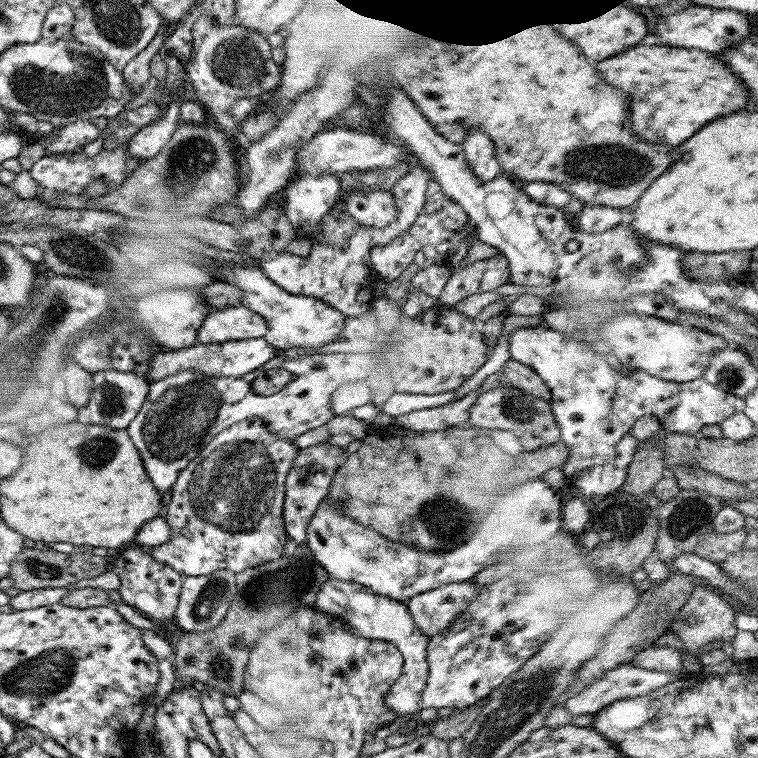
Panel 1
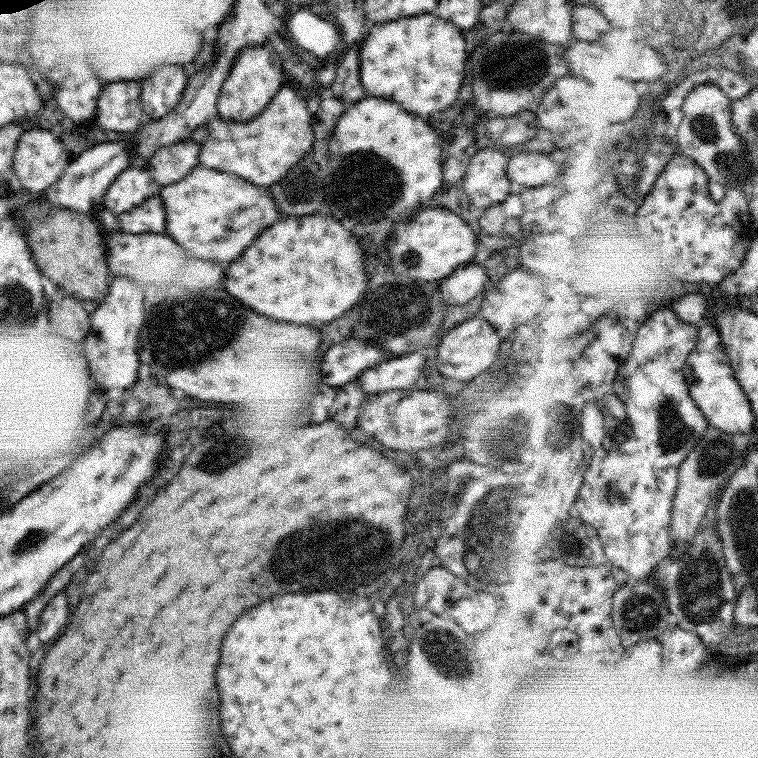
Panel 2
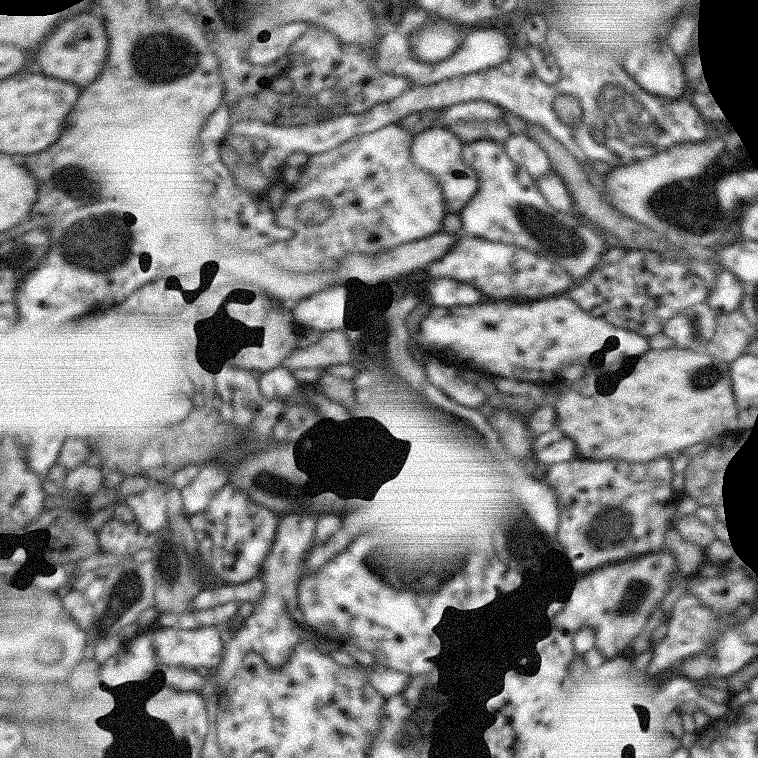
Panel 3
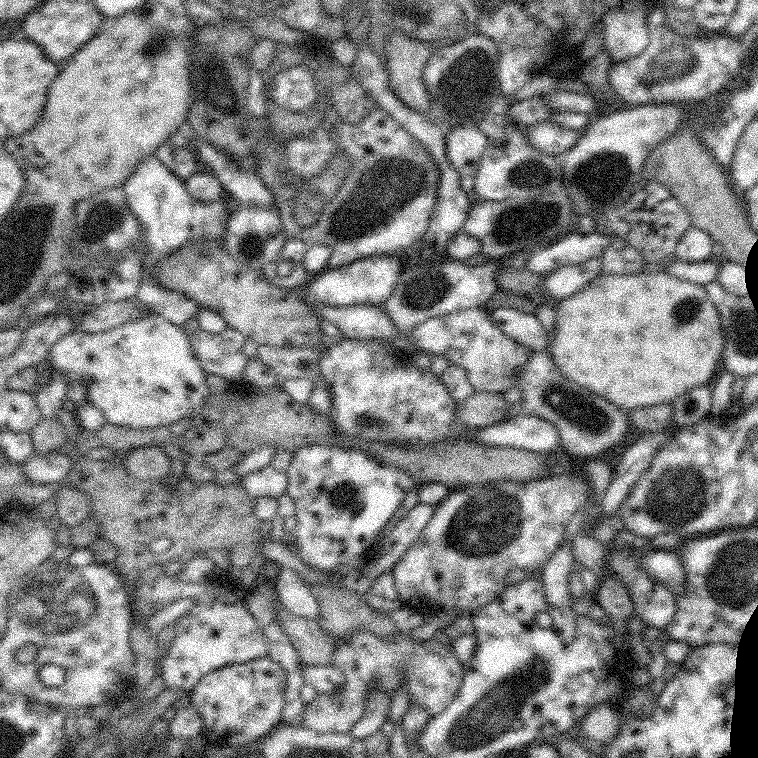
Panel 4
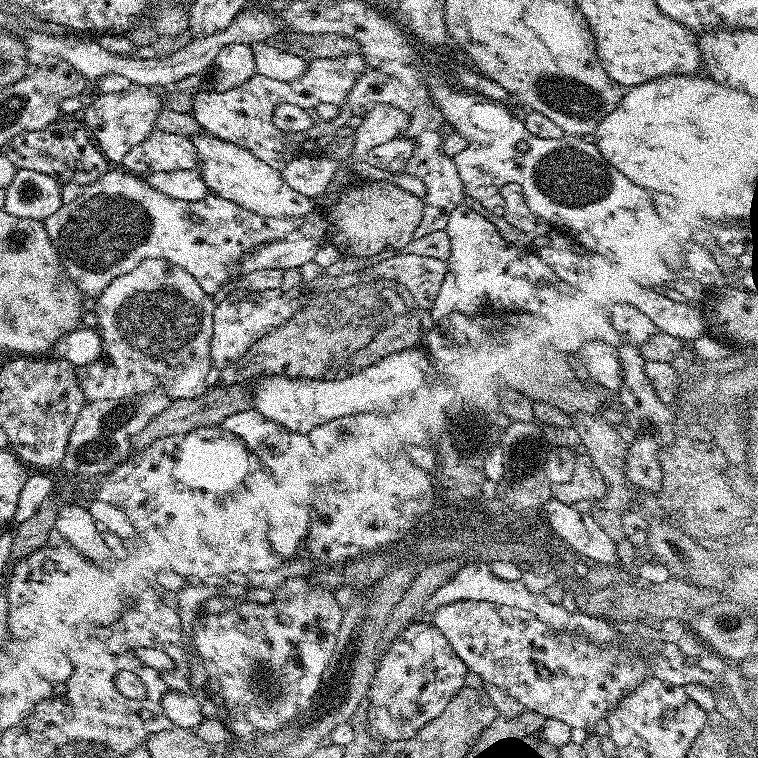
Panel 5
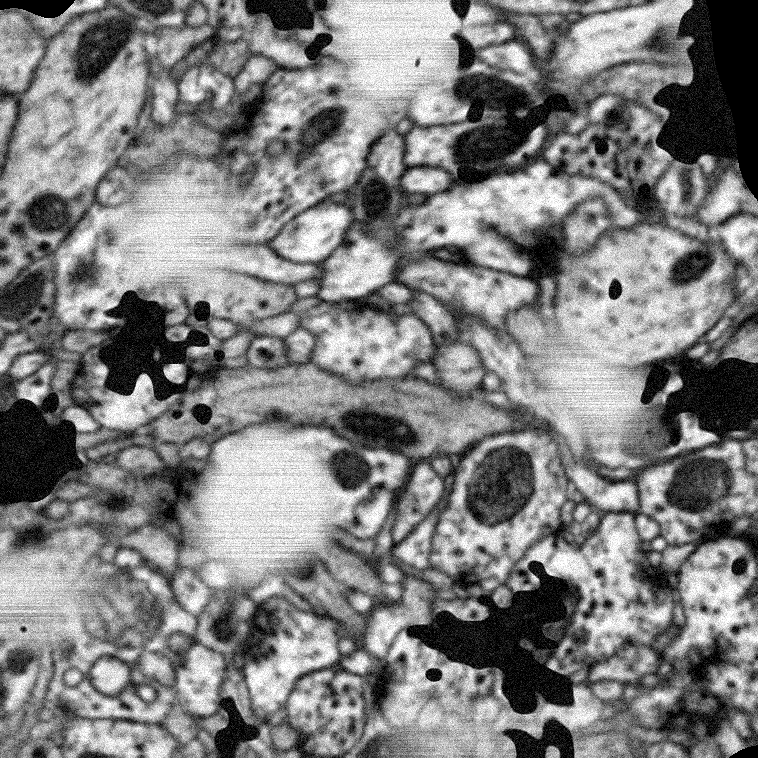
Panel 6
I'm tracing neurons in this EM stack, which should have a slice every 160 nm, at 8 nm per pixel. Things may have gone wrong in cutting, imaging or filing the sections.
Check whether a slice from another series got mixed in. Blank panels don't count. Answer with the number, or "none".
2

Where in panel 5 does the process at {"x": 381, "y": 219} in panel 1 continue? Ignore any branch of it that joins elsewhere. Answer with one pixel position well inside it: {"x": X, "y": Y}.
{"x": 269, "y": 62}

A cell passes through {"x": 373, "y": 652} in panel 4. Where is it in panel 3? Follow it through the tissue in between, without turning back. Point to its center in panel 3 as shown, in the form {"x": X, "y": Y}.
{"x": 315, "y": 716}

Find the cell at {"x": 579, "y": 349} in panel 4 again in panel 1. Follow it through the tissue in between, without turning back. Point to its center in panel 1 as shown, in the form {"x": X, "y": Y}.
{"x": 83, "y": 488}

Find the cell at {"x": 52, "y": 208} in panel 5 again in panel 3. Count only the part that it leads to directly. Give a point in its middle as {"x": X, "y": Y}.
{"x": 692, "y": 328}

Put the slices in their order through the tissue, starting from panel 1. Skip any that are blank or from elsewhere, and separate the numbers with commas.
1, 5, 3, 6, 4

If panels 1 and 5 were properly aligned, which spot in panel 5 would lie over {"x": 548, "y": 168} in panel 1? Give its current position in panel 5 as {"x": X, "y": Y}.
{"x": 504, "y": 74}

